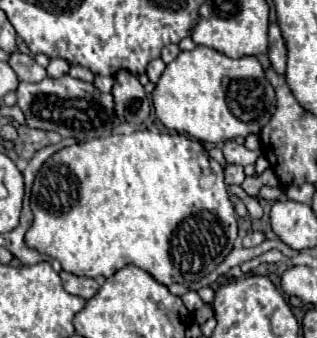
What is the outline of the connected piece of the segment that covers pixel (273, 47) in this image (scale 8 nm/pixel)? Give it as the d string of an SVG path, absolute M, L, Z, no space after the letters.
M272 23L268 27L268 59L272 63L272 69L278 73L278 75L284 75L284 39L280 39L280 29L276 27L276 23Z

